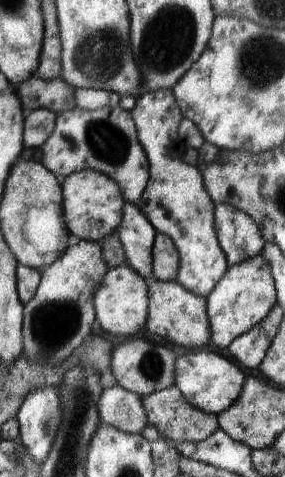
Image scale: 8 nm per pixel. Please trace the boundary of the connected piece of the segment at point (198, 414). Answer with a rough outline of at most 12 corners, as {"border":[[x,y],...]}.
{"border":[[176,385],[141,398],[153,435],[200,442],[217,416]]}

